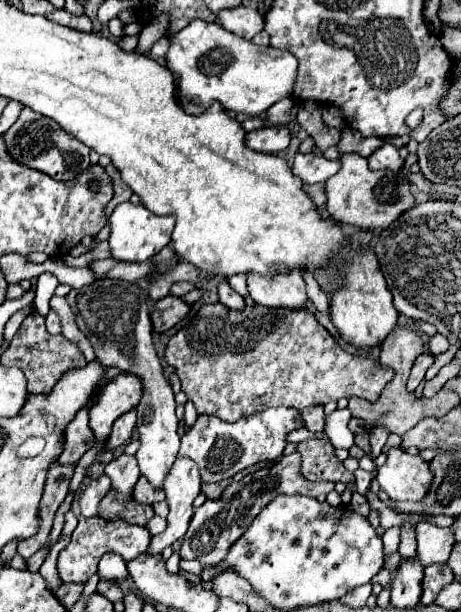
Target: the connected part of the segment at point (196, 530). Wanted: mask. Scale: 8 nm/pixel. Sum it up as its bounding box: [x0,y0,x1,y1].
[181,452,335,566]

